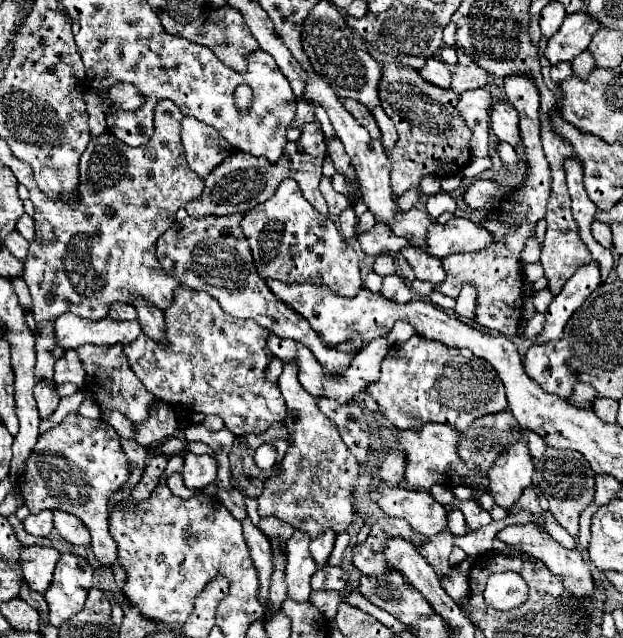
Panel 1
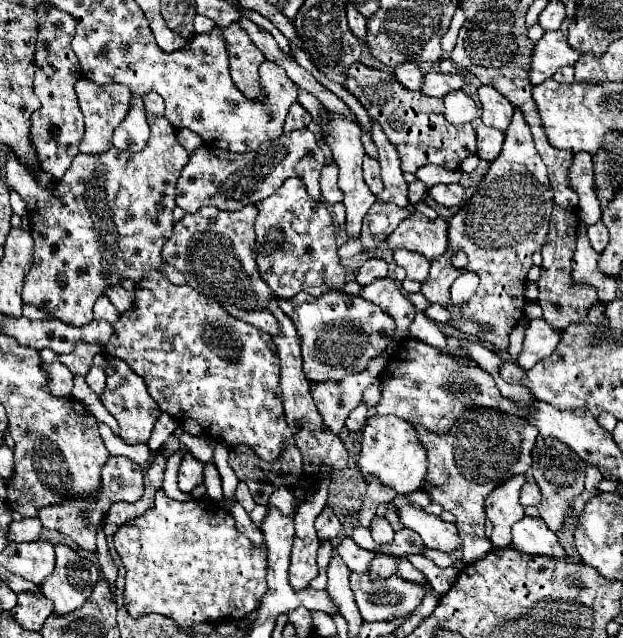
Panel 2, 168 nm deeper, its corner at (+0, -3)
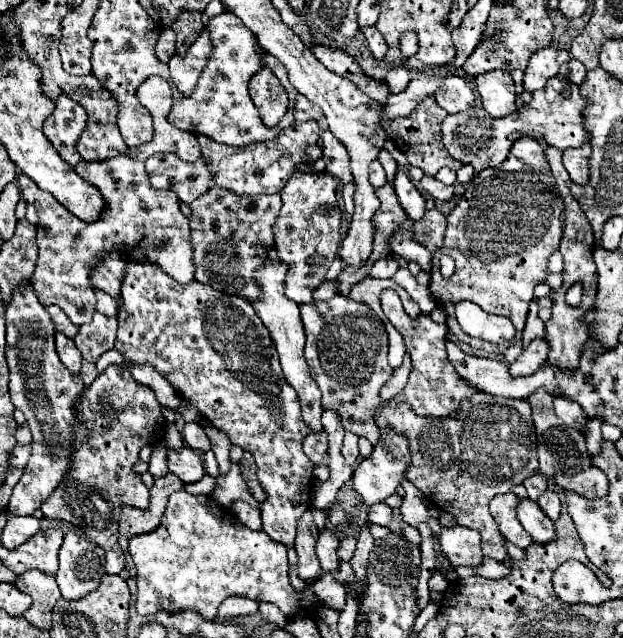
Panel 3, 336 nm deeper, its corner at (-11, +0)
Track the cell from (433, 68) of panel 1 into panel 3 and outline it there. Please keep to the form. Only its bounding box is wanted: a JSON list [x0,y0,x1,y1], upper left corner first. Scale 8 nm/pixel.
[385,66,409,94]

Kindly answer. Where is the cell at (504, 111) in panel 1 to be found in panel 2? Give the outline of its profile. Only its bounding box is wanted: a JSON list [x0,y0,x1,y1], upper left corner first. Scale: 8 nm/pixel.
[478,85,514,131]

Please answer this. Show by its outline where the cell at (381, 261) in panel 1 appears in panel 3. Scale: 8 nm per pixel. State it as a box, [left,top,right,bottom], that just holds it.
[369,258,399,278]

